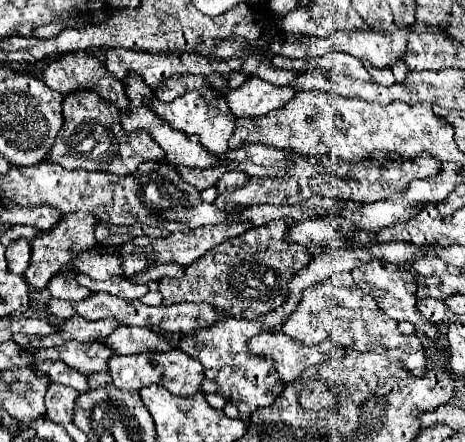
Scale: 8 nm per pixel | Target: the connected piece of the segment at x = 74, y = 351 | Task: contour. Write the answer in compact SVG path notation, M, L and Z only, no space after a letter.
M66 342L56 348L24 348L30 352L36 360L62 360L70 368L78 370L84 376L96 374L96 372L108 372L108 362L114 356L114 348L102 342L92 342L90 346L82 342Z

